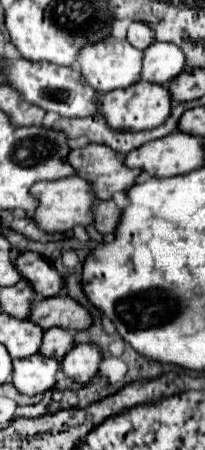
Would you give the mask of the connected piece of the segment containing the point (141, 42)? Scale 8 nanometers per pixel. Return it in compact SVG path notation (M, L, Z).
M132 22L128 28L128 42L138 48L138 50L146 50L152 44L152 28L144 26L144 22Z

